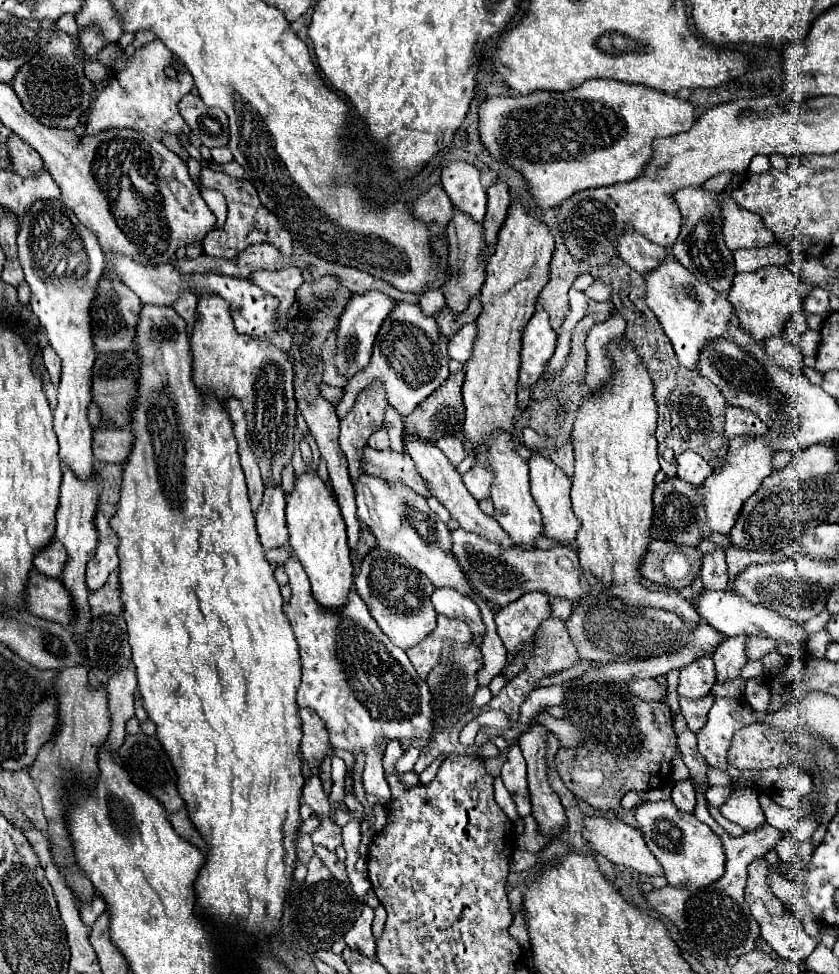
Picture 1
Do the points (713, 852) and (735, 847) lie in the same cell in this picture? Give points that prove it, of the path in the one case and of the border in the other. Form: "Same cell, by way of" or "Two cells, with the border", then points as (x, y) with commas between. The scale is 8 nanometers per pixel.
Two cells, with the border (668, 885), (698, 889), (709, 886), (725, 874), (726, 855), (720, 837), (705, 822), (701, 822), (694, 813)

